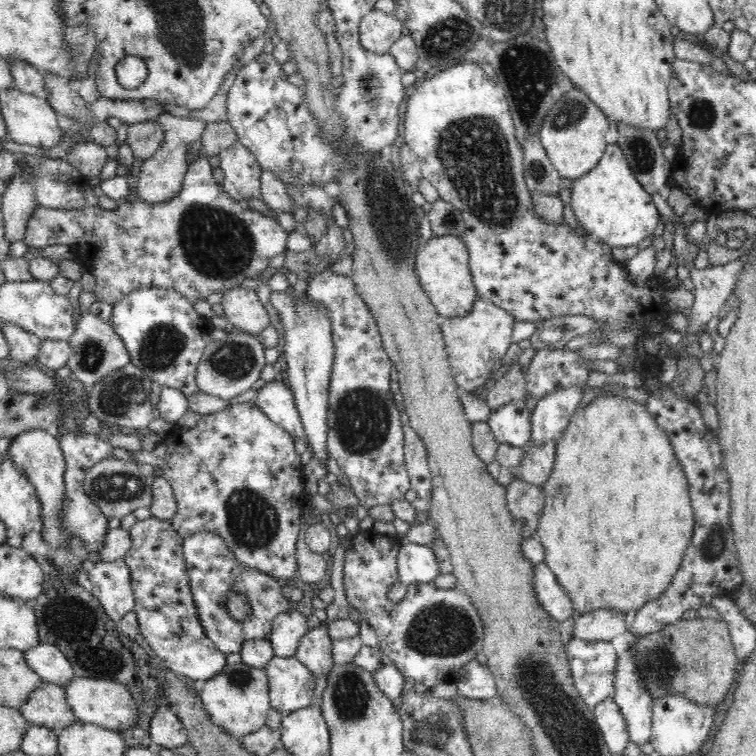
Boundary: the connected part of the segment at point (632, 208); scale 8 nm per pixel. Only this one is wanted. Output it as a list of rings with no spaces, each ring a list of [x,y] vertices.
[[[608,143],[598,164],[572,181],[571,206],[587,234],[611,247],[640,244],[647,236],[653,236],[660,218],[652,195],[632,174],[626,155],[617,143]]]

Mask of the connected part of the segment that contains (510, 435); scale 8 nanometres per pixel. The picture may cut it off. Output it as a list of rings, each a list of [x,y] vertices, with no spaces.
[[[513,400],[498,410],[492,411],[486,423],[490,425],[498,444],[508,443],[515,447],[523,447],[532,438],[532,413],[526,407],[526,402]]]

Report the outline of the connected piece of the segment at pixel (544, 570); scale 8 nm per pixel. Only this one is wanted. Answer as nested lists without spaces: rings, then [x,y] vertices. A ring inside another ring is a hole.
[[[544,561],[534,566],[534,586],[538,601],[553,619],[563,621],[572,616],[575,610],[572,600]]]

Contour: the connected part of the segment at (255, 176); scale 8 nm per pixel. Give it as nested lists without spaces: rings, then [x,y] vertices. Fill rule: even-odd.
[[[237,140],[230,148],[220,151],[219,157],[219,166],[225,174],[221,184],[225,194],[240,202],[242,207],[247,207],[252,198],[261,199],[262,167],[254,154]]]

